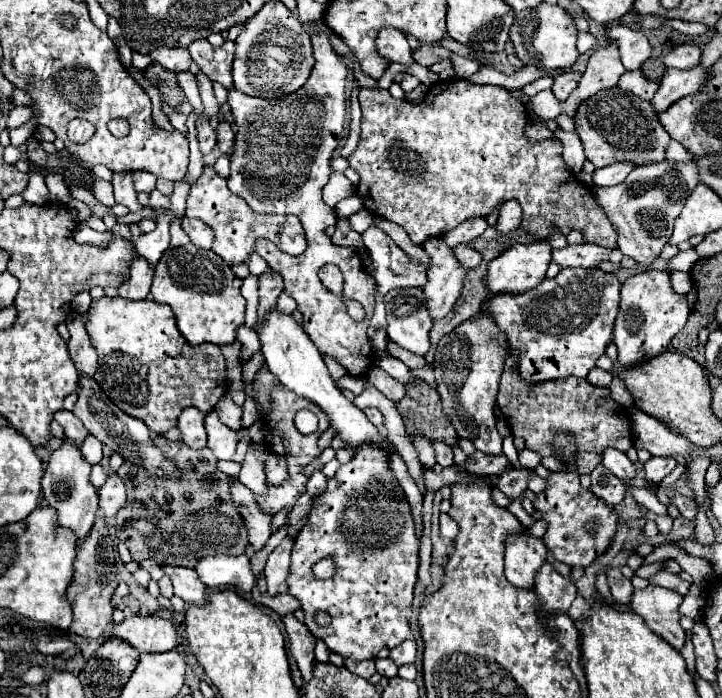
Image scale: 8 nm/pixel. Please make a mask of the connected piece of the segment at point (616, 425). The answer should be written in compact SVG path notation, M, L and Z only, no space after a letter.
M511 354L505 362L503 378L499 382L497 406L501 408L507 424L511 426L513 436L521 436L527 442L527 448L541 456L553 456L555 438L565 432L575 438L575 470L577 474L591 474L593 468L601 462L603 448L613 446L627 452L633 446L633 434L629 424L629 412L625 406L617 404L611 398L609 388L599 388L589 384L585 378L559 378L537 384L523 382L519 374L519 358Z

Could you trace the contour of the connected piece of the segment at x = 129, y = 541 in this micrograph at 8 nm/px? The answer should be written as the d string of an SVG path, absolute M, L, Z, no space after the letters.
M161 434L151 440L165 456L173 456L181 476L167 480L131 462L117 470L127 486L127 504L115 514L113 526L117 538L131 550L133 560L153 558L159 564L195 568L207 554L245 554L249 546L247 526L237 504L231 500L231 484L237 478L217 470L217 458L209 448L191 450L187 444L169 442Z

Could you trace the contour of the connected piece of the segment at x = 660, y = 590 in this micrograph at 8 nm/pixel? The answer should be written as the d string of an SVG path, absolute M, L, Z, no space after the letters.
M649 584L645 590L635 590L631 610L643 616L649 630L669 642L675 650L685 646L685 630L679 626L679 606L683 596L675 590Z

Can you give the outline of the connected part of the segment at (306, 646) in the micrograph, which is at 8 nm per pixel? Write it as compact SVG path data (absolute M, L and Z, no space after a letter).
M293 614L283 616L283 624L285 624L287 636L289 636L289 654L295 658L295 662L303 674L303 680L307 682L311 678L311 664L315 660L315 656L313 656L315 638L311 636L309 628L303 622L299 622Z

